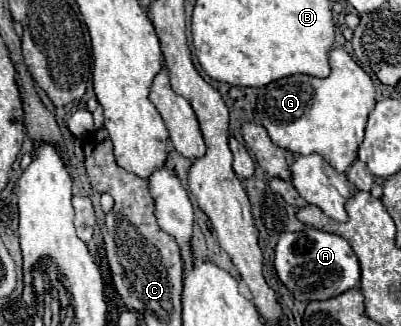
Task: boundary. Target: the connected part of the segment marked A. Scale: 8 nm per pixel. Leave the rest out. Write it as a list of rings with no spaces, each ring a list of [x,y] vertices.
[[[305,227],[303,231],[283,233],[275,247],[275,271],[283,285],[295,295],[299,301],[319,301],[337,297],[359,285],[361,271],[357,255],[351,245],[333,233],[319,231],[313,227]]]

